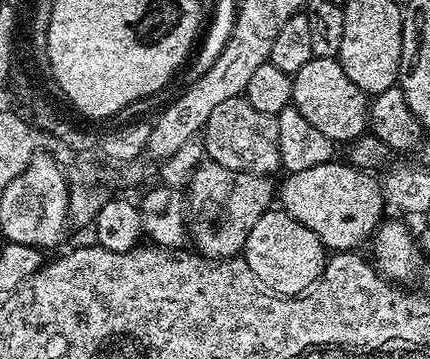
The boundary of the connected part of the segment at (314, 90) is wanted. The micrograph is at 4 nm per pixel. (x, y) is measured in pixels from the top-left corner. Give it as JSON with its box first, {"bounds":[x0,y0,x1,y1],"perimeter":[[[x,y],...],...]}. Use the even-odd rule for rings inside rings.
{"bounds":[292,59,370,145],"perimeter":[[[315,59],[307,61],[303,69],[292,75],[293,102],[292,107],[299,109],[319,133],[333,140],[337,145],[348,145],[360,135],[366,134],[369,126],[370,96],[343,73],[343,65],[337,59]]]}

